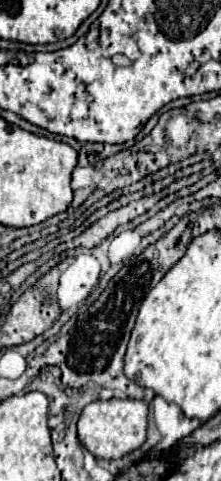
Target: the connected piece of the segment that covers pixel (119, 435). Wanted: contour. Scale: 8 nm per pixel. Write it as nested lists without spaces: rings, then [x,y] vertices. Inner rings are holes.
[[[136,399],[94,401],[84,407],[78,419],[78,441],[98,459],[120,459],[146,441],[148,405]]]

